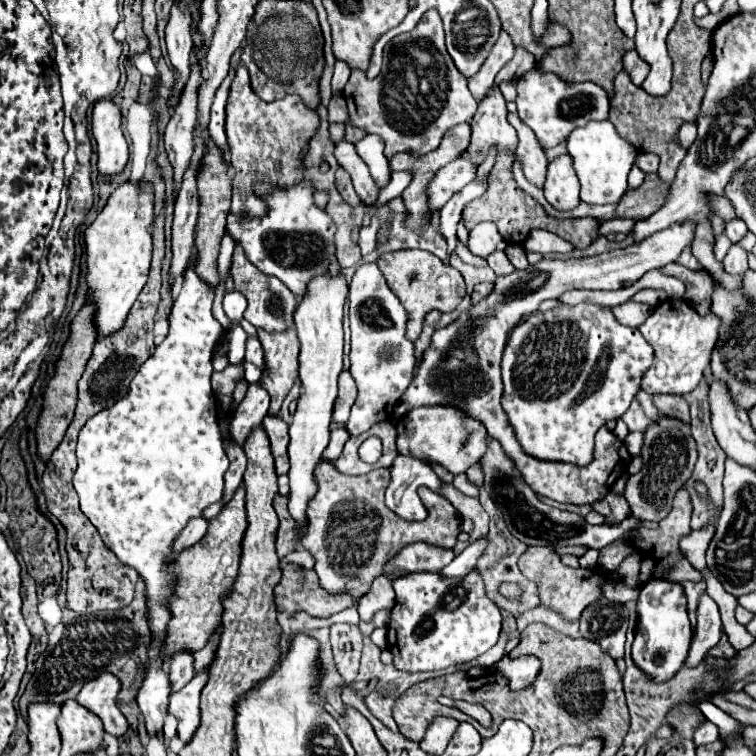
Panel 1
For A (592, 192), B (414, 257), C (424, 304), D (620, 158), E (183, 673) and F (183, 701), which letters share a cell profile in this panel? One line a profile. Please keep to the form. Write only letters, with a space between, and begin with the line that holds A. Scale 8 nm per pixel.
A D
B C
E
F

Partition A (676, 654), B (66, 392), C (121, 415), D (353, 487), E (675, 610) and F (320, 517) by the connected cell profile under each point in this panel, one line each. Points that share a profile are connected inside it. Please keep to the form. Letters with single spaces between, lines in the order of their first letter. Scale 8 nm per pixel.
A E
B
C
D F

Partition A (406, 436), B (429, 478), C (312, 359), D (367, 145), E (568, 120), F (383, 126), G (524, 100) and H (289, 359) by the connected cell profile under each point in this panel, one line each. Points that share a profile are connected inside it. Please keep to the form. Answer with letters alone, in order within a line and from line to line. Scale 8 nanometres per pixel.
A
B
C
D
E G
F
H

